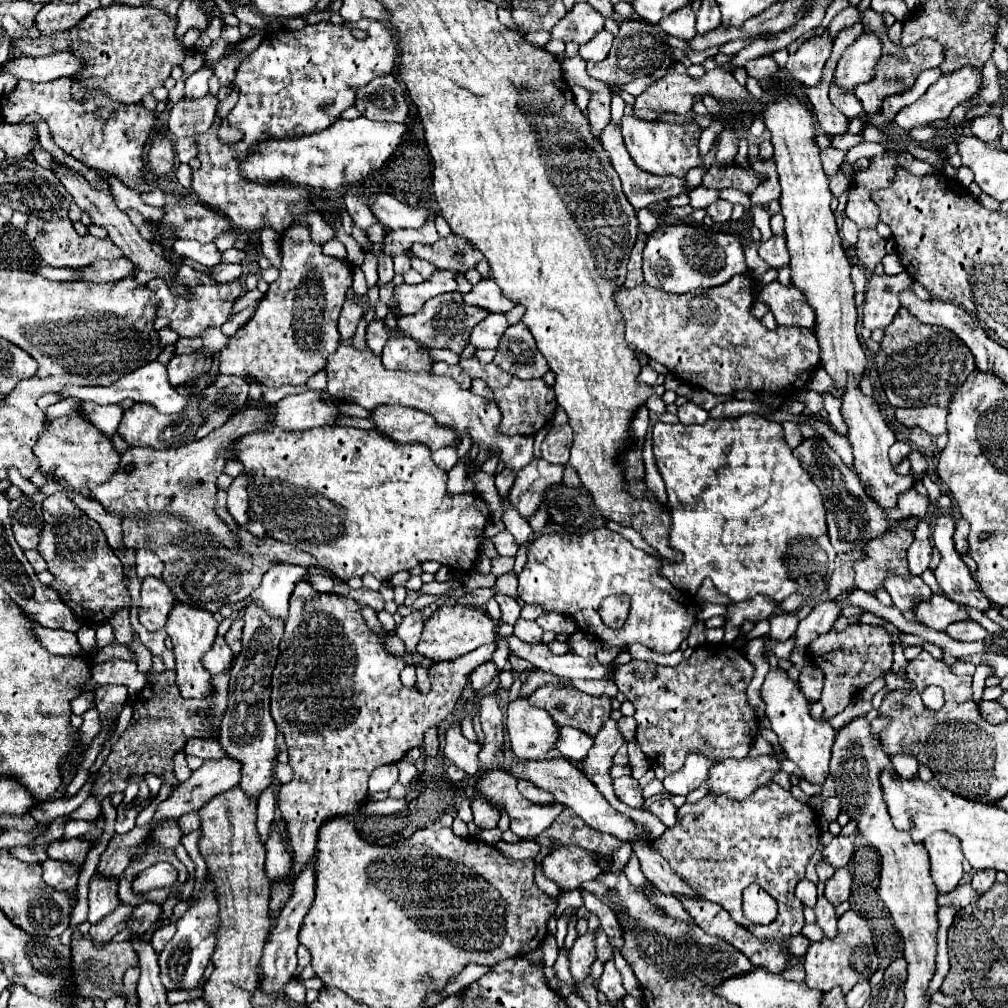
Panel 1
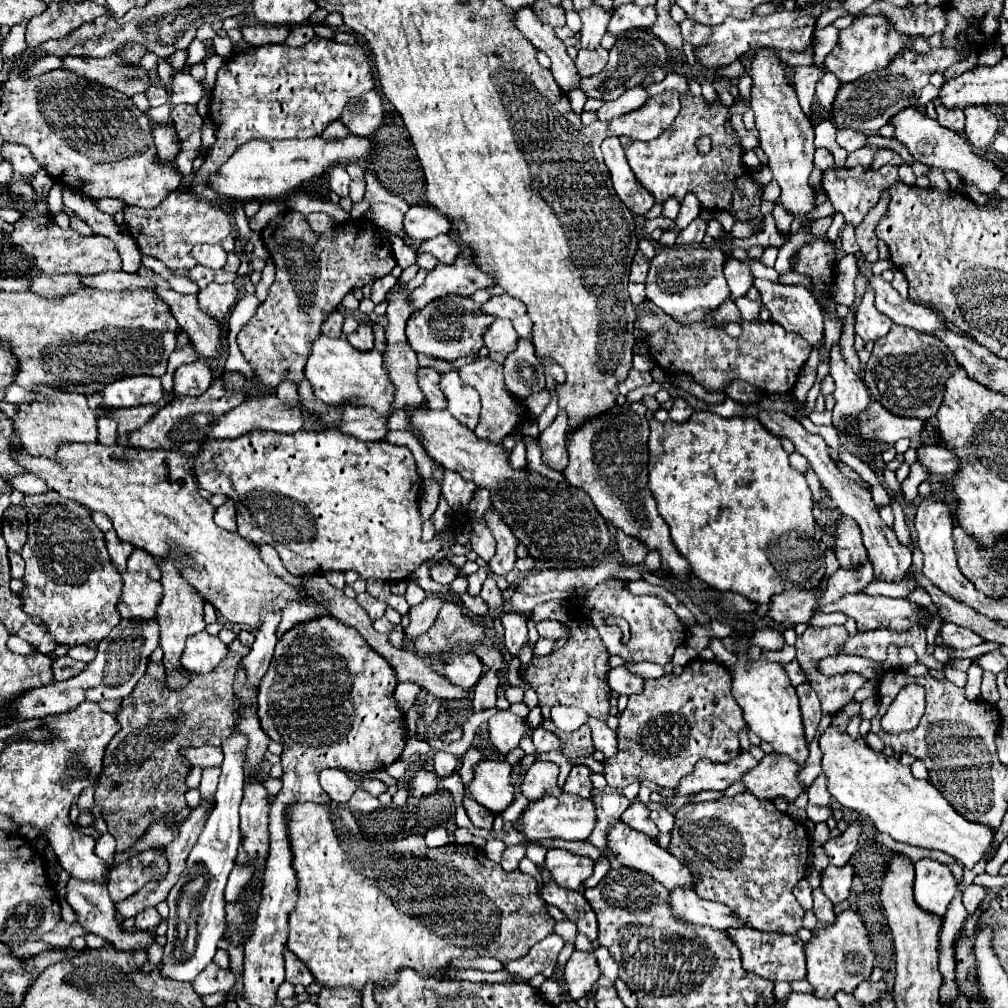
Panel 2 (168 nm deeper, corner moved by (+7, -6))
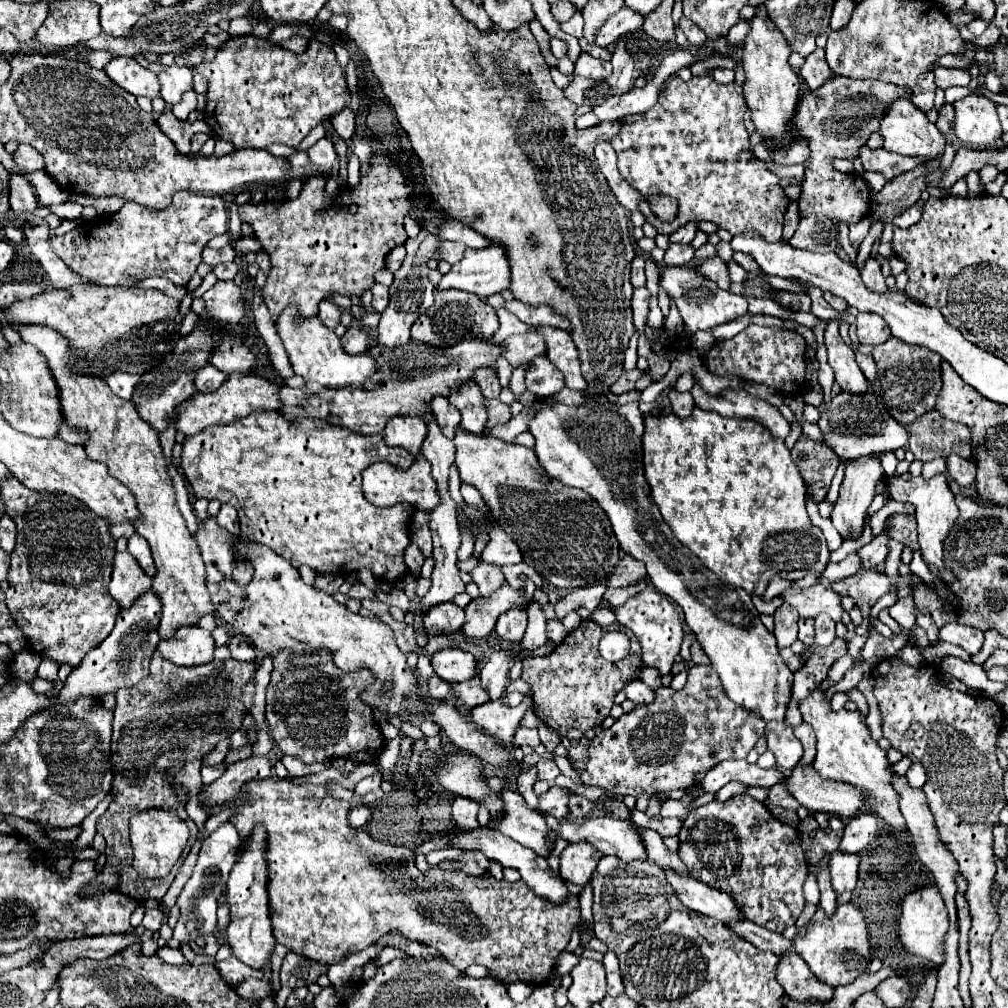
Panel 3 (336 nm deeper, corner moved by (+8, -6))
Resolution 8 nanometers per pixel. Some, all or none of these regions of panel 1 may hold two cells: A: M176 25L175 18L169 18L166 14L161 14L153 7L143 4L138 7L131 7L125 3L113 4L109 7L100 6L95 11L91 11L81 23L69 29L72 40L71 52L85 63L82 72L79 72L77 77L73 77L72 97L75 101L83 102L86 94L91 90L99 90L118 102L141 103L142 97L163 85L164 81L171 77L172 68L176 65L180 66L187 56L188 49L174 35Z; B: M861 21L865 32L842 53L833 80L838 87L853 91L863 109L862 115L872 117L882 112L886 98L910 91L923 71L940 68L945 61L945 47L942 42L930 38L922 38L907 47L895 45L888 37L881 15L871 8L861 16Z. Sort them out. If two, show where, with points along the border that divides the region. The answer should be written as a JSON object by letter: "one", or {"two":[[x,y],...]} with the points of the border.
{"A":"one","B":{"two":[[865,32],[872,31],[881,41],[881,55],[873,76],[853,90]]}}

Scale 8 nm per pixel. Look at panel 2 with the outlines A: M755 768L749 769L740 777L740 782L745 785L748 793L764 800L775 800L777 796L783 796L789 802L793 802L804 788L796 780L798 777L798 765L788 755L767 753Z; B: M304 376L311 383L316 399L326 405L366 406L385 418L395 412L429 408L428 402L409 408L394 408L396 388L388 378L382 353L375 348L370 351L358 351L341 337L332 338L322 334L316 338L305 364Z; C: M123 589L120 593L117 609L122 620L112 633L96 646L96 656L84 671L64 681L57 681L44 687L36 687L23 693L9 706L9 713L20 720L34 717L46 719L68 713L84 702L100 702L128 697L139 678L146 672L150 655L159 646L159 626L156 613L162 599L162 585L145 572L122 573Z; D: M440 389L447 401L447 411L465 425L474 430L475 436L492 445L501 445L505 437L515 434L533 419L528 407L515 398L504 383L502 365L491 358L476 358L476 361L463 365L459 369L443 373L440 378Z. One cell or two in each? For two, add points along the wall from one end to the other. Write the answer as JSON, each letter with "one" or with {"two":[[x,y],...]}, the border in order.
{"A":"one","B":"one","C":{"two":[[122,619],[139,619],[155,620]]},"D":{"two":[[456,370],[458,376],[472,386],[479,395],[479,418],[474,429]]}}

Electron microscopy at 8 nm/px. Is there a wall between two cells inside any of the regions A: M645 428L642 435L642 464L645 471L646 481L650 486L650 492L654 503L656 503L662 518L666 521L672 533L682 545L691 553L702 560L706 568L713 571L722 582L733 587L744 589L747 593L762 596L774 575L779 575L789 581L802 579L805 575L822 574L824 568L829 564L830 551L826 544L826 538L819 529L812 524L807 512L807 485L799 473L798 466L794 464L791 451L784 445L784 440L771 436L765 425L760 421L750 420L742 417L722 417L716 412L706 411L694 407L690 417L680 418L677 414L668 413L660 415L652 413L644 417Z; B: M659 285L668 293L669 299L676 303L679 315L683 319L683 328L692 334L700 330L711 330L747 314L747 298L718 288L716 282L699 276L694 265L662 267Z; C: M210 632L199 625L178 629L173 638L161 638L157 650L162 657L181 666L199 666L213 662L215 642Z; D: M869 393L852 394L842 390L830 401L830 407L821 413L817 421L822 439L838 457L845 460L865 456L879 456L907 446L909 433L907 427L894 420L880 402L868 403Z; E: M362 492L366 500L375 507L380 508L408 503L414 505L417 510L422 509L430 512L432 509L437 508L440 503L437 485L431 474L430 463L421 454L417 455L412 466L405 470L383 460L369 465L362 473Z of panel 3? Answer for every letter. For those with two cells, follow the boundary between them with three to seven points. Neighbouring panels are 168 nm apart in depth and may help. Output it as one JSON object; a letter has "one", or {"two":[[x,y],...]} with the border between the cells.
{"A":"one","B":"one","C":"one","D":"one","E":"one"}

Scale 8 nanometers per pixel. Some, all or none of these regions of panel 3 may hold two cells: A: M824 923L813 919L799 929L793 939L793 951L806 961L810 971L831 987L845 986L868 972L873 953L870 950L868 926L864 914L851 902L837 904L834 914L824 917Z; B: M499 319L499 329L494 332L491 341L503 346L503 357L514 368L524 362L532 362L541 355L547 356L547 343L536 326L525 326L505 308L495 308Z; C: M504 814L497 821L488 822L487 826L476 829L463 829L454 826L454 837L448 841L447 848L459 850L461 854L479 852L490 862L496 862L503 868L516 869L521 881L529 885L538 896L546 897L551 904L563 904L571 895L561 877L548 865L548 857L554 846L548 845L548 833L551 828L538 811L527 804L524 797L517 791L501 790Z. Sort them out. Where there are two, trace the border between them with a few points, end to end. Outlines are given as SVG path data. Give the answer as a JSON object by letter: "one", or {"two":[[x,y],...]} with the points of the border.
{"A":"one","B":{"two":[[526,327],[521,333],[509,335],[501,344]]},"C":{"two":[[487,826],[530,848],[546,859]]}}

